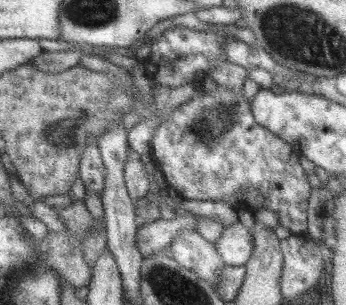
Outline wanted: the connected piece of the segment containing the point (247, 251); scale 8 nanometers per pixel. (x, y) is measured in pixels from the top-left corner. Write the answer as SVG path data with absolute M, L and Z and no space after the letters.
M236 221L222 228L213 247L225 266L244 266L251 257L252 238L250 231Z

